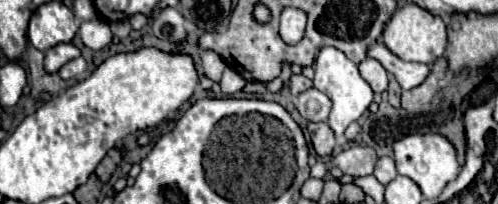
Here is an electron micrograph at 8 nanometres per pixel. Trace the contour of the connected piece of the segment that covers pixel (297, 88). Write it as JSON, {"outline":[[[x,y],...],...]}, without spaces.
{"outline":[[[299,74],[299,76],[291,76],[291,84],[289,84],[291,94],[301,94],[301,92],[305,92],[305,90],[311,88],[311,86],[313,86],[313,82],[311,82],[309,78],[305,78],[303,74]]]}

